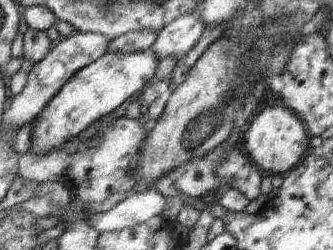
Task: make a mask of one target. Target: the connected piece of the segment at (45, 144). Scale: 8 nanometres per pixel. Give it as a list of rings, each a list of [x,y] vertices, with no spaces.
[[[151,49],[129,54],[106,52],[93,64],[77,71],[31,121],[29,148],[24,154],[45,156],[60,150],[68,140],[76,138],[95,121],[108,117],[120,104],[155,80],[154,71],[159,62]]]

